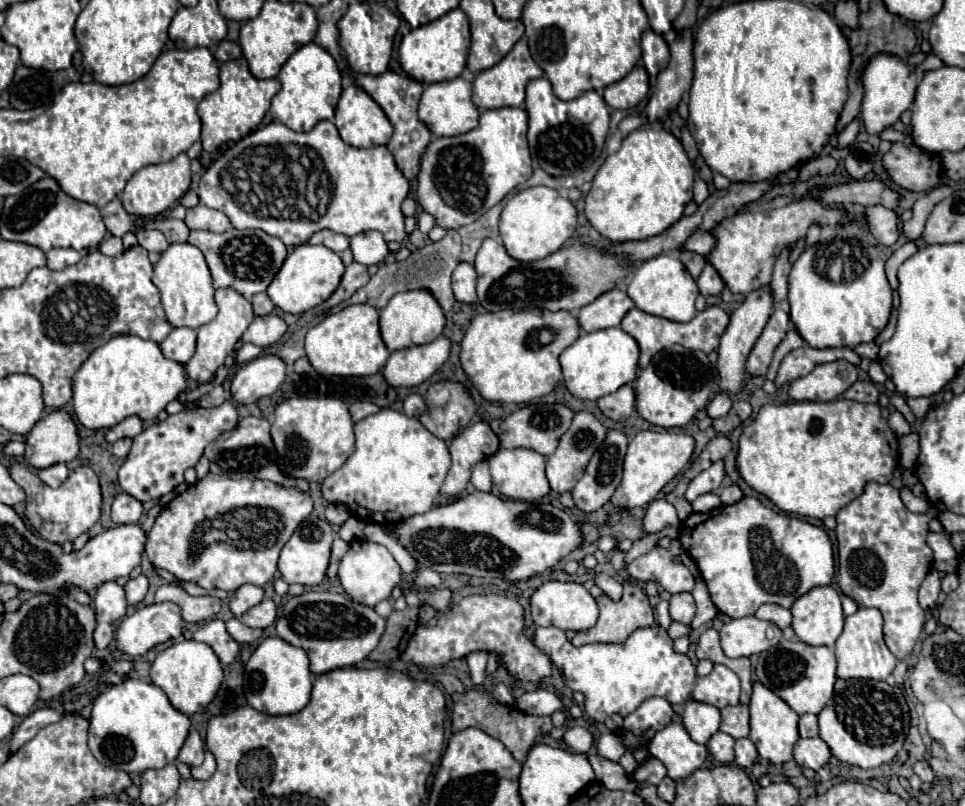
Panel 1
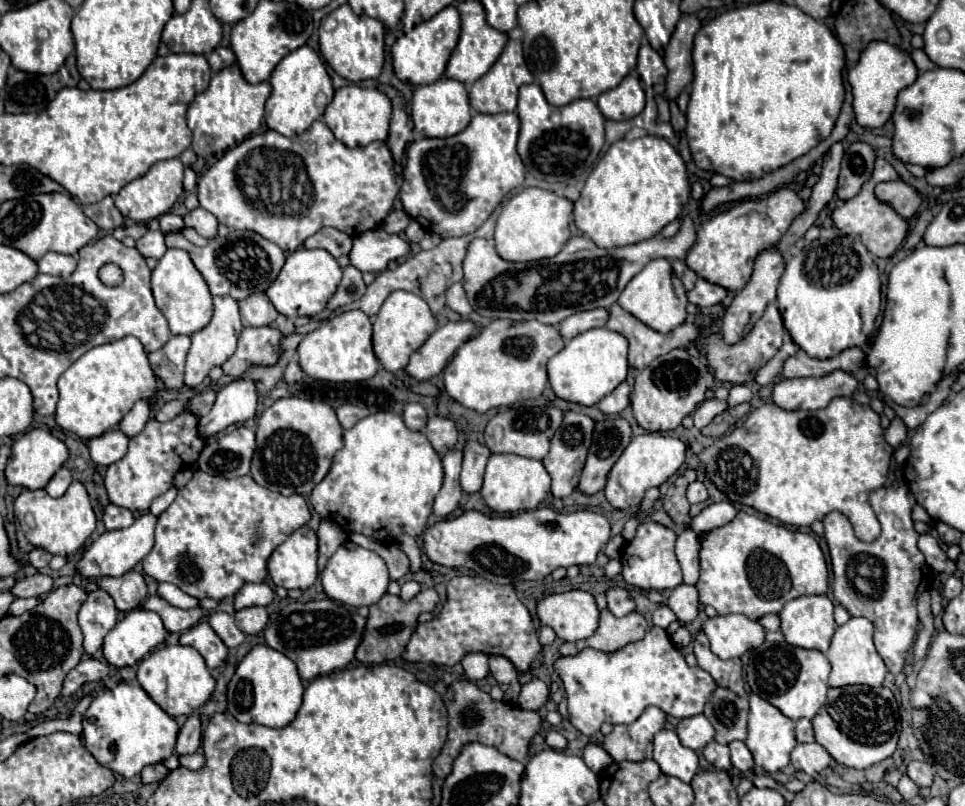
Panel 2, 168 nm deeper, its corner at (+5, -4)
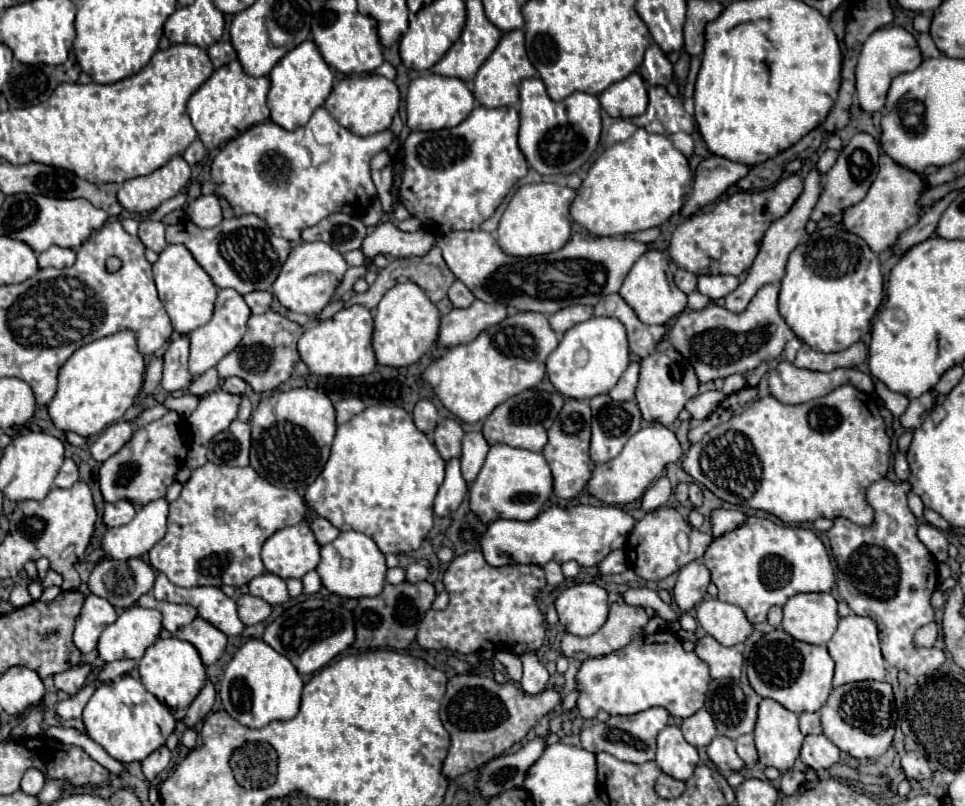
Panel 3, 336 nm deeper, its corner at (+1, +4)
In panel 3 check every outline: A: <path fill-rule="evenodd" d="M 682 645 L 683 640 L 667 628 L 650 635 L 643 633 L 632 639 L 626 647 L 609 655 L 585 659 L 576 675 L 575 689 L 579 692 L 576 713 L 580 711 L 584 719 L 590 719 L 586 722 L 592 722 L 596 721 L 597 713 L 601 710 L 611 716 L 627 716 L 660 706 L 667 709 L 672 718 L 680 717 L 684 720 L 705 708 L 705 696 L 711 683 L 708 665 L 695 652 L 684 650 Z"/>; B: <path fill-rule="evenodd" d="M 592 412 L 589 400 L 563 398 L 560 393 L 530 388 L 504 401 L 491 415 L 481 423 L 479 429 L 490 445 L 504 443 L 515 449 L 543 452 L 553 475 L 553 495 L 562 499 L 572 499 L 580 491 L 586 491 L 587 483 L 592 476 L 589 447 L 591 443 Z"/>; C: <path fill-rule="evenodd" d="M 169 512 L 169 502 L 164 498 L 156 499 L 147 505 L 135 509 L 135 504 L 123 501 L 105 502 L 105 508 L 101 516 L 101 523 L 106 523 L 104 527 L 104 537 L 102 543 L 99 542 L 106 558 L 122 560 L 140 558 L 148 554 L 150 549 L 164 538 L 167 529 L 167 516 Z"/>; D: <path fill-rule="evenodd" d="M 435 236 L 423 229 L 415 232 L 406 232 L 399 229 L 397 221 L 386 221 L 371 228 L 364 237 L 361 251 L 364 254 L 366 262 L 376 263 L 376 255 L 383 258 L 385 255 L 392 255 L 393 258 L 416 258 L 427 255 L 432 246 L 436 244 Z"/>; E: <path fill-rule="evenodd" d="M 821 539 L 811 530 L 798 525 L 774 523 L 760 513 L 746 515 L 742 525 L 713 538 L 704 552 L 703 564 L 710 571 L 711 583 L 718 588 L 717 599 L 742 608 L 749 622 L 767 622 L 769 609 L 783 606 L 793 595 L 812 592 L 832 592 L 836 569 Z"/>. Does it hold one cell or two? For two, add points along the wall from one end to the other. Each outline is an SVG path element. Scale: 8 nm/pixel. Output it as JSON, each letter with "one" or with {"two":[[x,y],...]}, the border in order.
{"A":"one","B":{"two":[[565,398],[557,416],[547,429],[547,441],[543,451]]},"C":{"two":[[137,510],[133,517],[125,524],[106,528]]},"D":"one","E":"one"}

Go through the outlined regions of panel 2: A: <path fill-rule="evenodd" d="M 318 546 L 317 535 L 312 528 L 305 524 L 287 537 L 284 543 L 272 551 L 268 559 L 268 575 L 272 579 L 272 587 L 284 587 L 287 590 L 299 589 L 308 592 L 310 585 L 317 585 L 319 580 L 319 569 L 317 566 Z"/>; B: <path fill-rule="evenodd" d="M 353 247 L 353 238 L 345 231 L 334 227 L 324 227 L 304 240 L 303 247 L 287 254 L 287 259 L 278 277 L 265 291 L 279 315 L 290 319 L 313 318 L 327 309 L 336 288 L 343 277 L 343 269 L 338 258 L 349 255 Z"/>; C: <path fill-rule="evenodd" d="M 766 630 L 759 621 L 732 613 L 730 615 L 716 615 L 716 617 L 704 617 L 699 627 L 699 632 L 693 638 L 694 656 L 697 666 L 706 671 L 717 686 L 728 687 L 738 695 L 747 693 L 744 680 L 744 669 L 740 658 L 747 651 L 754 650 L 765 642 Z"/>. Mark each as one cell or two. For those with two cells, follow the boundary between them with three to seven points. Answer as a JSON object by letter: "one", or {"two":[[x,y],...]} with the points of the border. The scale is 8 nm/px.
{"A":"one","B":{"two":[[303,246],[306,248],[323,248],[337,260]]},"C":{"two":[[699,629],[705,635],[709,648],[716,655],[722,659],[739,658]]}}

